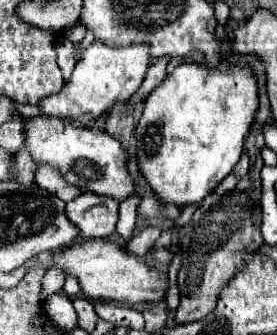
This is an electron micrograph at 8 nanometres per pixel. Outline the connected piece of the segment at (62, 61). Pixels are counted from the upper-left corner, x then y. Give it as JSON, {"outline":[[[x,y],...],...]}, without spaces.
{"outline":[[[85,36],[83,42],[79,42],[79,44],[69,42],[67,38],[61,38],[61,40],[57,42],[57,46],[55,46],[55,50],[57,50],[57,62],[59,62],[59,68],[61,68],[65,80],[71,76],[71,72],[73,72],[73,68],[75,68],[75,64],[77,64],[75,56],[77,56],[77,54],[83,54],[91,44],[93,44],[93,38],[87,38],[87,36]]]}

